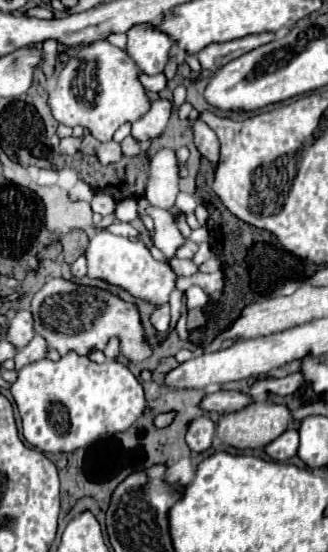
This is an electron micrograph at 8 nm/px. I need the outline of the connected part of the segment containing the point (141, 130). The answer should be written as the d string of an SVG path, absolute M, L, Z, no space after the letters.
M161 97L157 101L151 101L151 109L139 121L133 123L131 135L137 141L155 139L155 137L159 137L163 133L169 117L171 117L171 101L169 99Z

